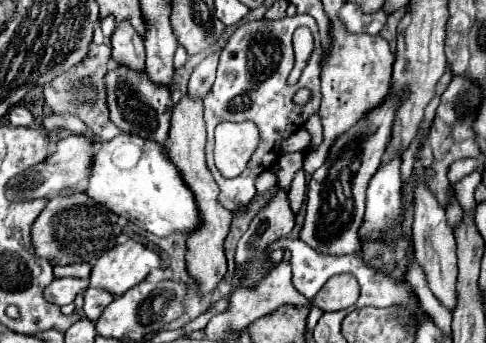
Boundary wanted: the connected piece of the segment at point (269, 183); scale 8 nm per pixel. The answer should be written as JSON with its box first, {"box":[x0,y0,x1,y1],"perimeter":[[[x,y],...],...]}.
{"box":[256,171,276,193],"perimeter":[[[266,171],[266,173],[260,173],[258,179],[256,179],[256,189],[258,193],[264,193],[268,189],[274,189],[276,187],[276,177],[272,171]]]}

